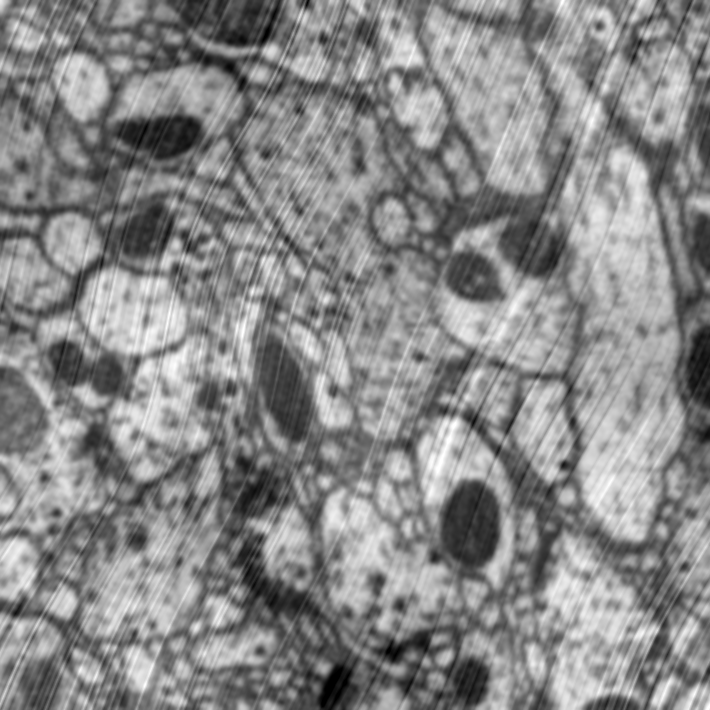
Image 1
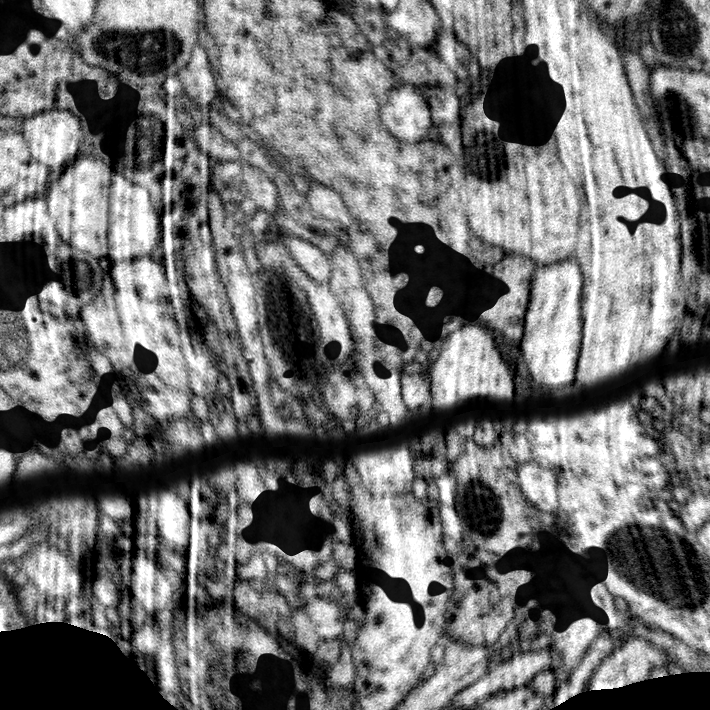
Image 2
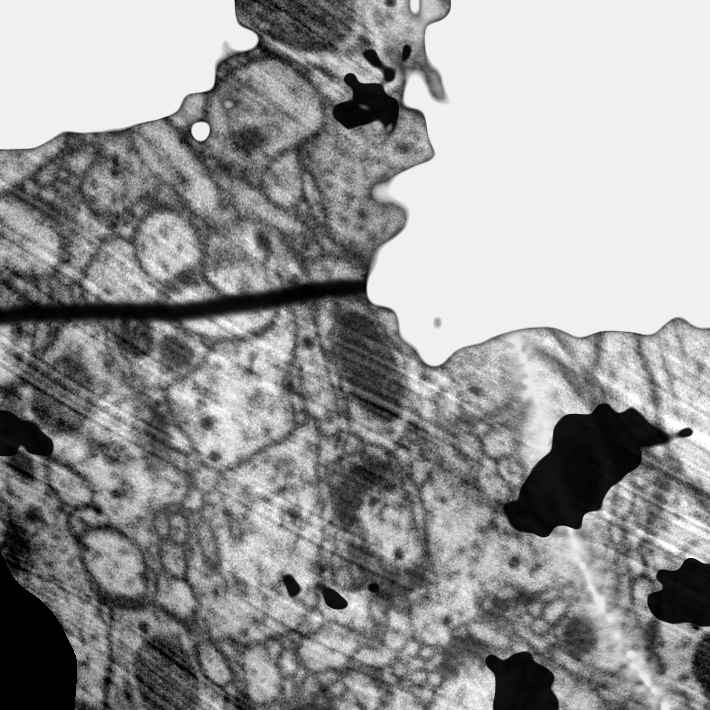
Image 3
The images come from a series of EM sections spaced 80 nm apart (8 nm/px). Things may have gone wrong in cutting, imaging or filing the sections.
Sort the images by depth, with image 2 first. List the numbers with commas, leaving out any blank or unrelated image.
2, 1, 3

